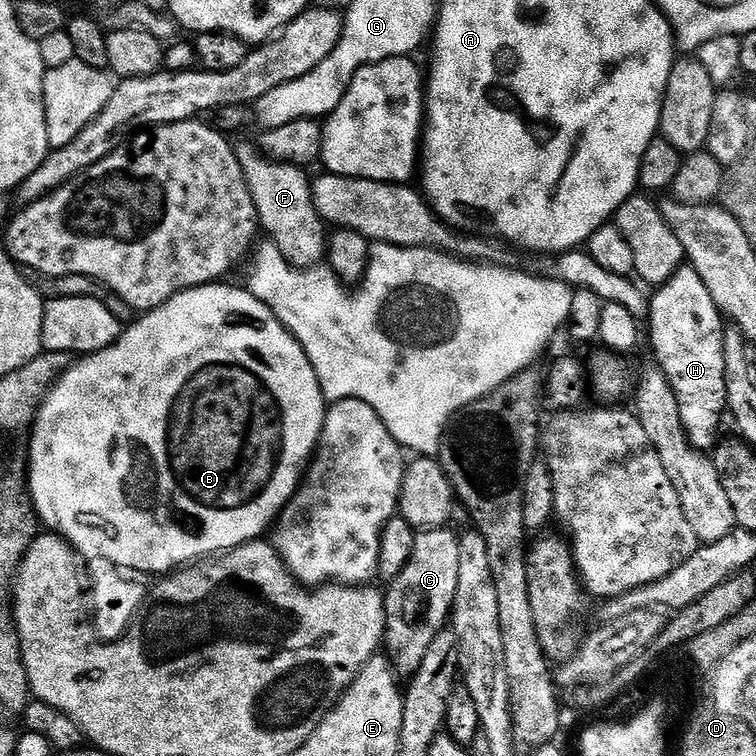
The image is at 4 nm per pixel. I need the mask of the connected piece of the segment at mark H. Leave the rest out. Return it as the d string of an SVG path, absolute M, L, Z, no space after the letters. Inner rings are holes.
M682 266L667 283L661 285L649 299L650 338L654 346L655 359L667 375L679 402L681 427L691 445L698 451L709 451L718 434L722 414L727 411L725 386L725 342L726 331L723 317L715 304L715 295L706 288L703 275L691 266Z

